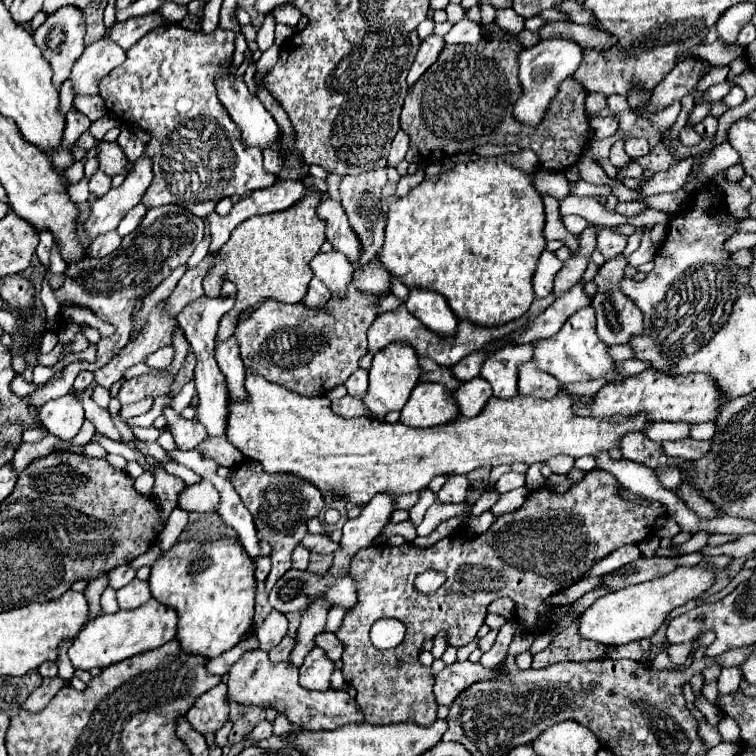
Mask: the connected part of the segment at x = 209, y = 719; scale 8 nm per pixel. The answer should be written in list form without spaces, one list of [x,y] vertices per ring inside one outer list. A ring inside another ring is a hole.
[[[220,683],[212,687],[212,691],[206,691],[192,711],[186,713],[188,723],[192,725],[194,731],[208,735],[216,733],[218,729],[224,727],[228,721],[228,701],[226,701],[226,683]]]

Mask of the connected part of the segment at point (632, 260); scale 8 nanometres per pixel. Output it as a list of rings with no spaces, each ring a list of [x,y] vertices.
[[[644,227],[644,235],[642,235],[642,241],[640,241],[640,247],[628,257],[628,263],[632,267],[640,267],[642,263],[648,263],[654,259],[654,249],[652,247],[652,241],[650,241],[650,227]]]

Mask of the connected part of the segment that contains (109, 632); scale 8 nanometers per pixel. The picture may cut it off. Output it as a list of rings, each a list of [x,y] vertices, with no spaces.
[[[150,599],[148,603],[136,607],[134,611],[98,615],[92,621],[88,621],[86,627],[80,631],[80,635],[74,639],[74,643],[70,645],[68,657],[74,665],[74,669],[86,669],[86,671],[92,667],[104,669],[112,663],[158,649],[160,645],[172,641],[176,637],[176,625],[178,625],[176,611],[172,607],[158,603],[156,599]]]

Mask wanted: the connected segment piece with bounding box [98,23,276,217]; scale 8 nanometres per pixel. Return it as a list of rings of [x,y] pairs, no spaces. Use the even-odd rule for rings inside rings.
[[[176,23],[160,27],[144,35],[138,43],[134,43],[134,47],[126,51],[126,61],[114,67],[112,73],[108,73],[100,81],[98,95],[104,97],[110,115],[114,115],[120,121],[134,123],[152,135],[152,139],[146,145],[146,155],[150,155],[154,163],[154,179],[142,197],[142,203],[148,209],[174,203],[198,217],[208,217],[220,199],[232,195],[246,195],[258,189],[268,189],[276,183],[276,175],[266,173],[262,165],[262,151],[244,147],[244,141],[240,139],[240,129],[216,97],[214,77],[230,75],[228,65],[232,63],[235,38],[235,32],[224,31],[220,27],[210,35],[204,35],[202,31],[194,33],[182,29]]]

